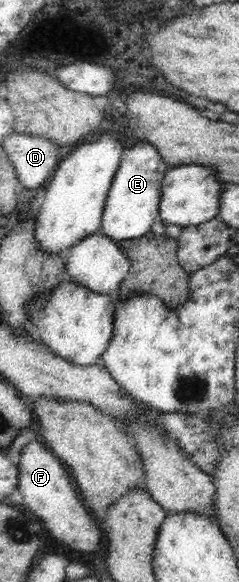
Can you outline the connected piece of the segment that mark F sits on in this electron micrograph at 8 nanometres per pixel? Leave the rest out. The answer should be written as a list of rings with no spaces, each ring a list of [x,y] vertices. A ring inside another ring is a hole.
[[[27,442],[21,449],[17,486],[23,497],[23,504],[43,520],[49,534],[55,540],[83,552],[95,552],[103,546],[106,536],[97,519],[86,508],[81,494],[69,471],[41,442]]]

